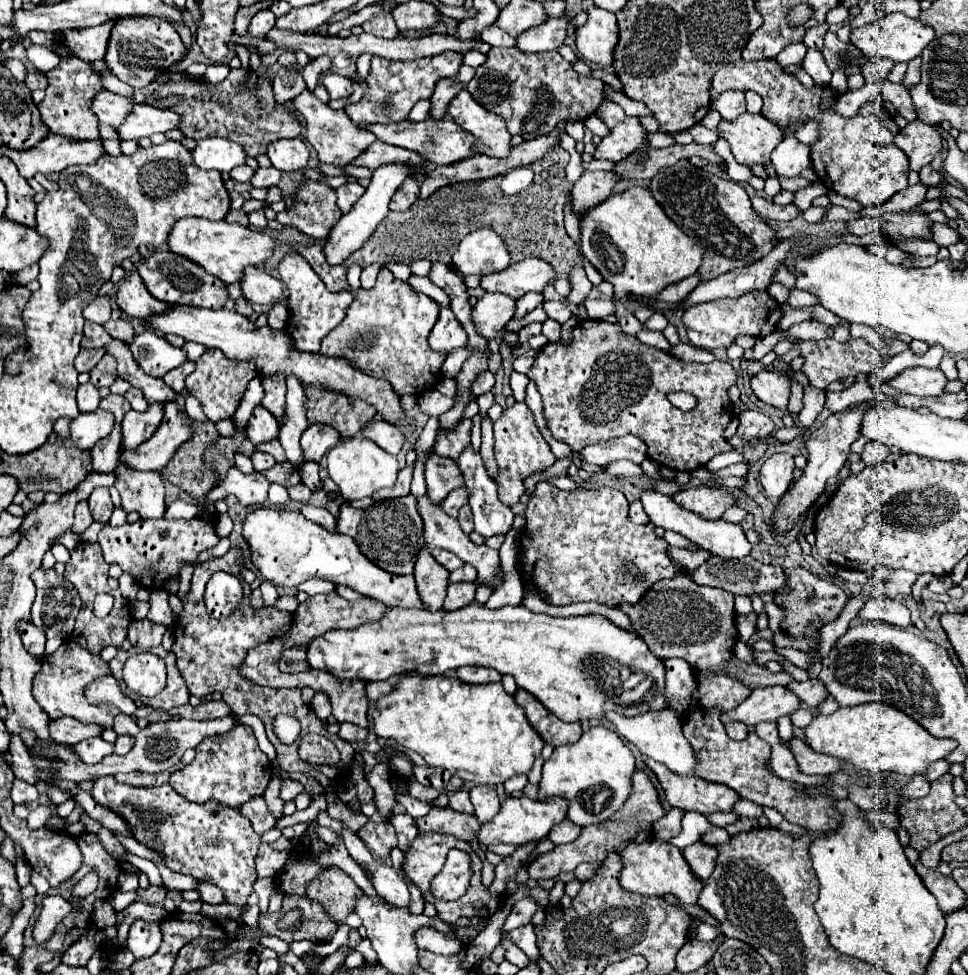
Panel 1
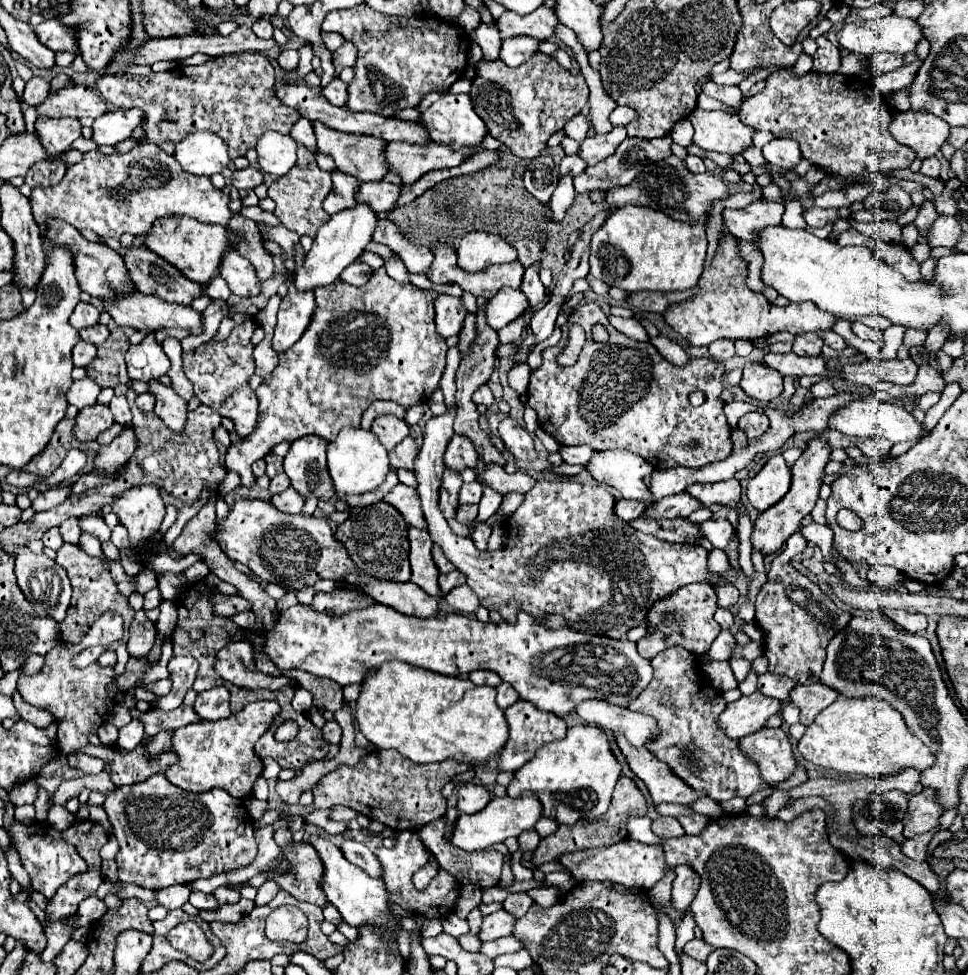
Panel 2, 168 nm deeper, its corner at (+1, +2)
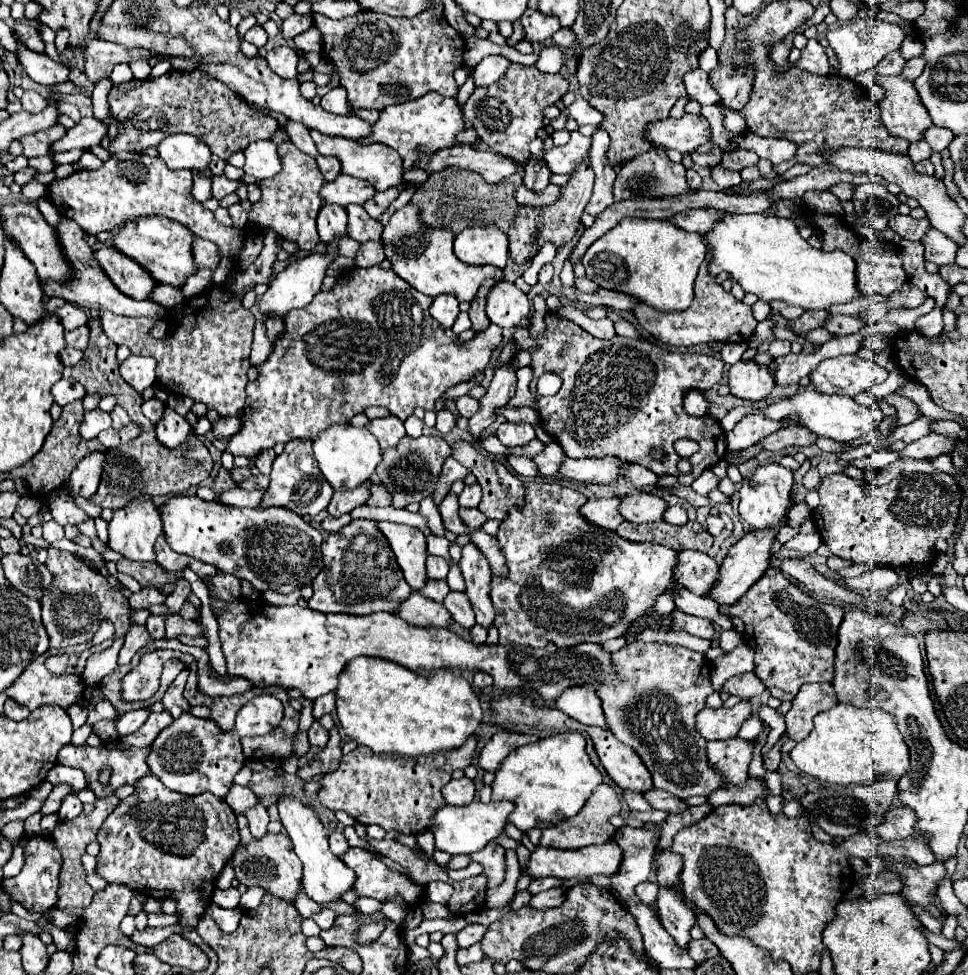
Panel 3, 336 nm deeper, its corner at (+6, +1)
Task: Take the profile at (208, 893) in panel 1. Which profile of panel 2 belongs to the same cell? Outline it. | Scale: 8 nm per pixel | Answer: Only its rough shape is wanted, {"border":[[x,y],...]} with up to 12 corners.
{"border":[[229,887],[213,891],[219,905],[237,903],[241,893]]}

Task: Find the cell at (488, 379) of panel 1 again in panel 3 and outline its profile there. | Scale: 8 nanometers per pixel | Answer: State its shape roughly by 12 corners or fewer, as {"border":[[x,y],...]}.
{"border":[[470,396],[456,400],[458,414],[470,418],[478,410],[478,400]]}

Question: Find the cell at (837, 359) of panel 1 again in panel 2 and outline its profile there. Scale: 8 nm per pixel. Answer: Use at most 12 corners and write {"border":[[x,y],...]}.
{"border":[[817,333],[797,335],[793,353],[799,357],[821,355],[823,341]]}

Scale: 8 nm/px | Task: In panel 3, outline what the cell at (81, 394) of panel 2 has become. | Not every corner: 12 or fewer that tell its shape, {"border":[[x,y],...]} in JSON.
{"border":[[74,378],[58,380],[52,396],[58,406],[82,400],[86,392]]}

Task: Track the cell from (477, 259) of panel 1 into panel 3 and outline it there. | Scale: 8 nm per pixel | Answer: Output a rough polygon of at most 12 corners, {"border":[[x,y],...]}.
{"border":[[496,226],[464,228],[454,254],[464,264],[508,264],[508,238]]}

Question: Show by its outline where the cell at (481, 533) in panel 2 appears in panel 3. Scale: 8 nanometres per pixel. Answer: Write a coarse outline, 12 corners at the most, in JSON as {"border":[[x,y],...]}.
{"border":[[474,544],[462,548],[460,570],[476,624],[494,624],[490,568]]}

